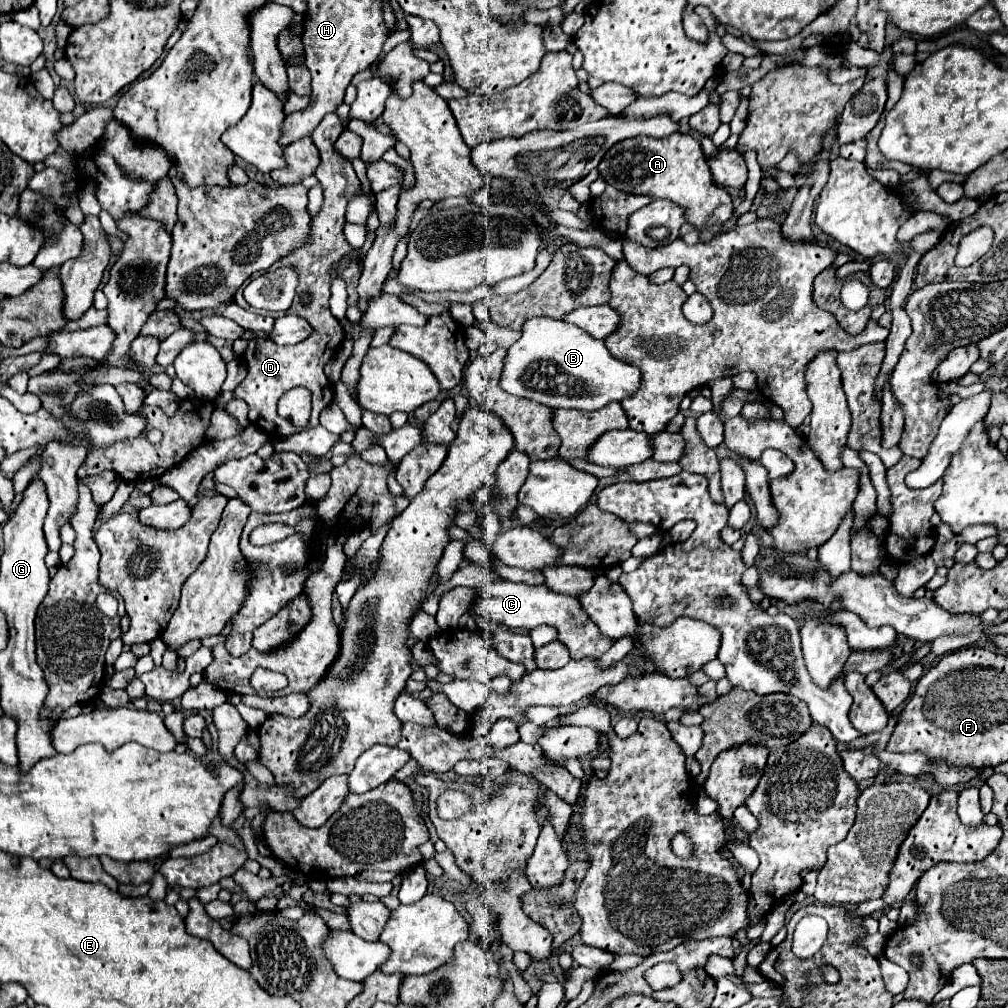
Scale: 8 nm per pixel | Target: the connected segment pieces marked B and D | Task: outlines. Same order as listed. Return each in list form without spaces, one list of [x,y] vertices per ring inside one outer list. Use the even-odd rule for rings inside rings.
[[[531,317],[521,329],[521,339],[507,349],[505,367],[499,385],[517,397],[543,403],[551,409],[583,409],[595,411],[611,401],[631,397],[641,383],[635,365],[617,361],[603,341],[593,339],[577,325]]]
[[[329,113],[329,117],[323,117],[321,125],[311,133],[311,139],[315,147],[319,149],[319,169],[315,169],[315,177],[319,179],[323,187],[323,205],[321,211],[313,217],[311,225],[311,235],[307,245],[301,249],[293,251],[285,259],[277,261],[271,266],[271,271],[281,269],[281,267],[297,267],[299,269],[299,287],[293,299],[293,305],[285,311],[285,314],[299,315],[309,321],[313,327],[313,333],[289,347],[275,345],[271,341],[261,341],[261,339],[249,339],[245,351],[243,351],[243,361],[247,365],[247,377],[241,381],[241,385],[233,391],[235,399],[243,399],[249,405],[249,421],[257,429],[265,431],[269,437],[289,437],[297,431],[295,425],[281,421],[277,415],[277,401],[283,393],[287,393],[293,387],[305,387],[313,395],[313,417],[319,417],[319,413],[333,401],[333,385],[327,381],[323,367],[337,355],[341,341],[343,341],[343,329],[341,323],[331,315],[329,311],[329,297],[331,297],[331,271],[337,271],[337,275],[347,283],[347,303],[355,305],[357,299],[357,279],[361,277],[361,267],[359,261],[349,261],[347,267],[341,267],[341,261],[351,255],[355,249],[347,243],[343,235],[345,227],[345,207],[347,201],[359,191],[359,179],[353,171],[353,165],[349,161],[341,161],[337,157],[337,151],[333,149],[337,137],[341,135],[343,125],[335,113]]]

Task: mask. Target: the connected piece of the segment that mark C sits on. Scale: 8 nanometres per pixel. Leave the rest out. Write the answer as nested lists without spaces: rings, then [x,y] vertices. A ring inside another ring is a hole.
[[[497,579],[489,585],[475,587],[475,597],[469,609],[475,609],[479,617],[483,617],[489,623],[499,623],[505,627],[525,627],[535,629],[537,625],[553,625],[559,631],[559,641],[571,651],[571,659],[585,659],[585,657],[601,657],[613,641],[607,637],[601,637],[597,631],[597,625],[589,619],[589,615],[583,611],[581,603],[573,597],[559,595],[549,591],[545,585],[541,587],[529,587],[523,583],[511,583],[505,579]]]

